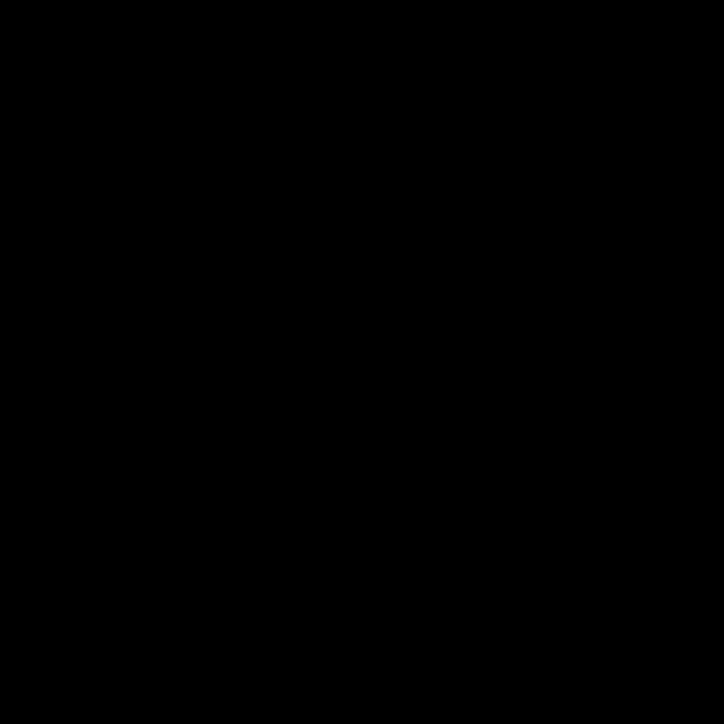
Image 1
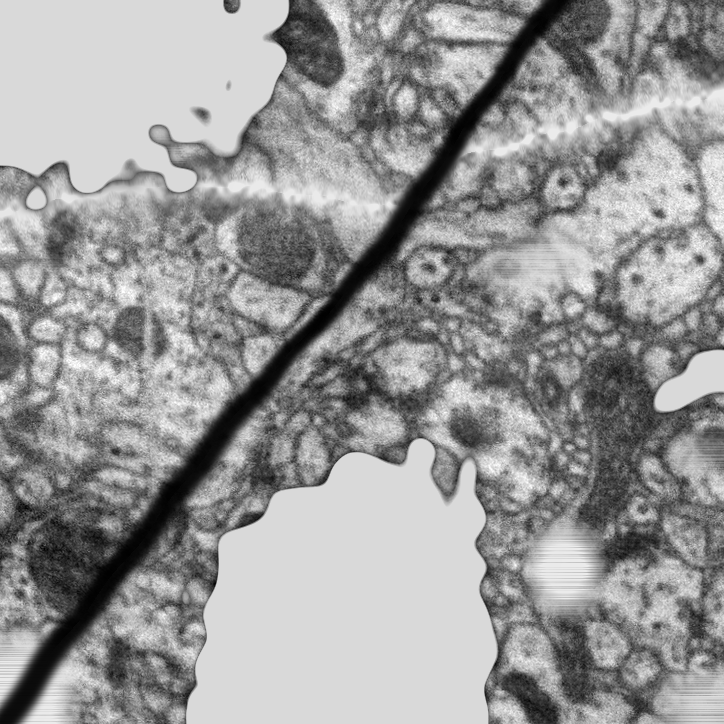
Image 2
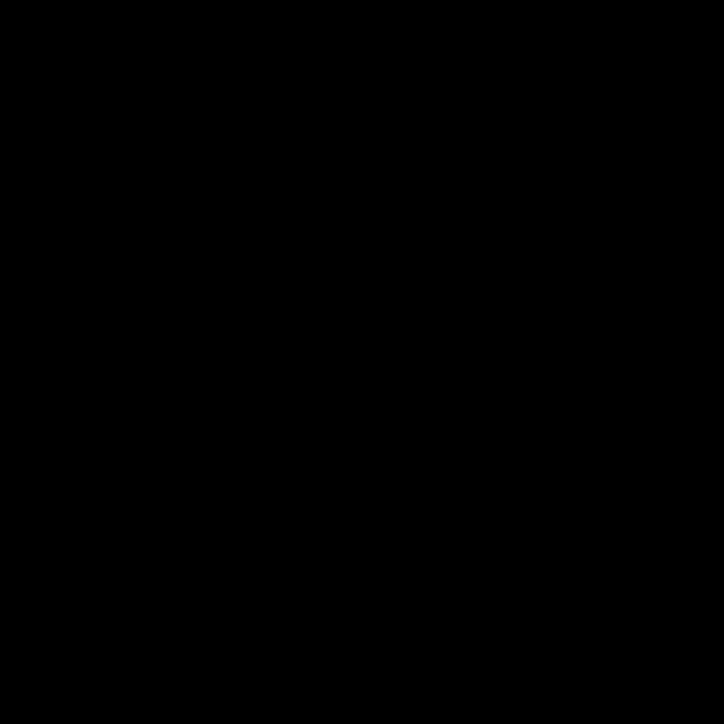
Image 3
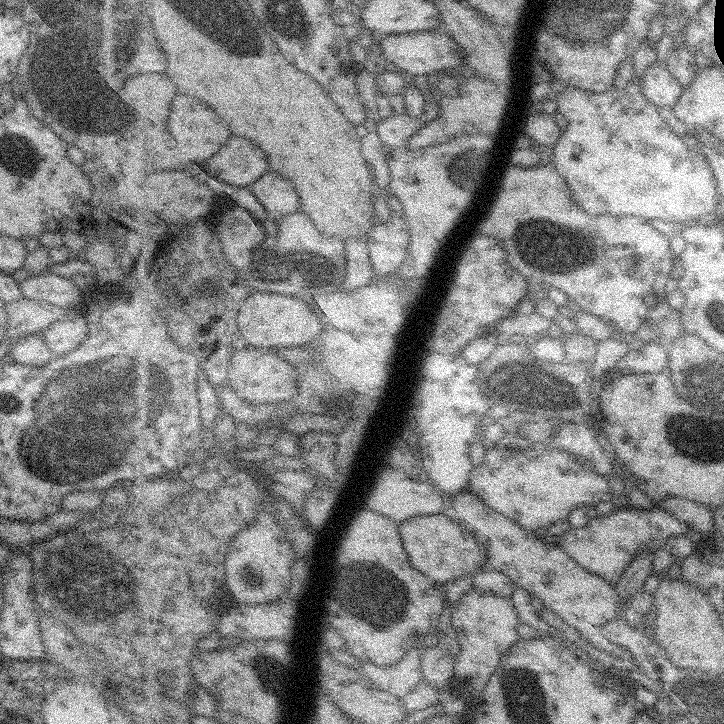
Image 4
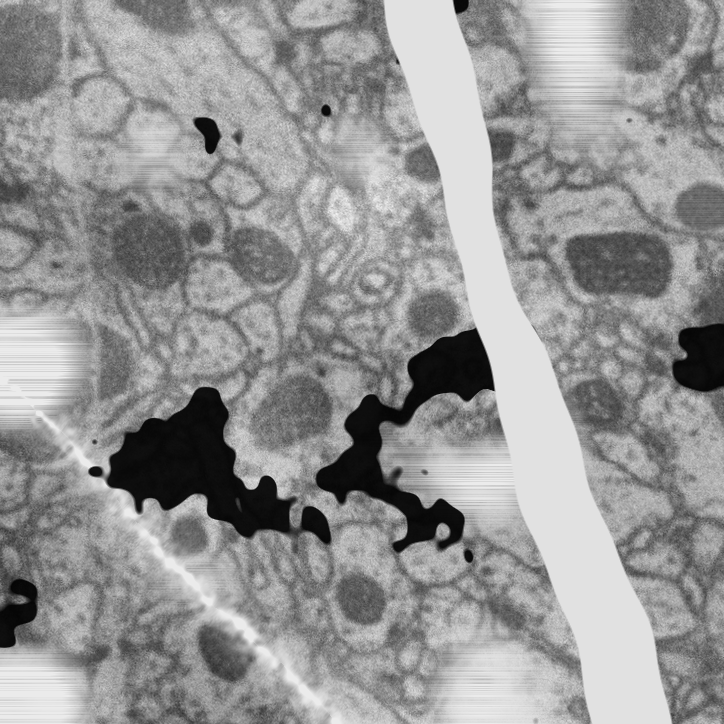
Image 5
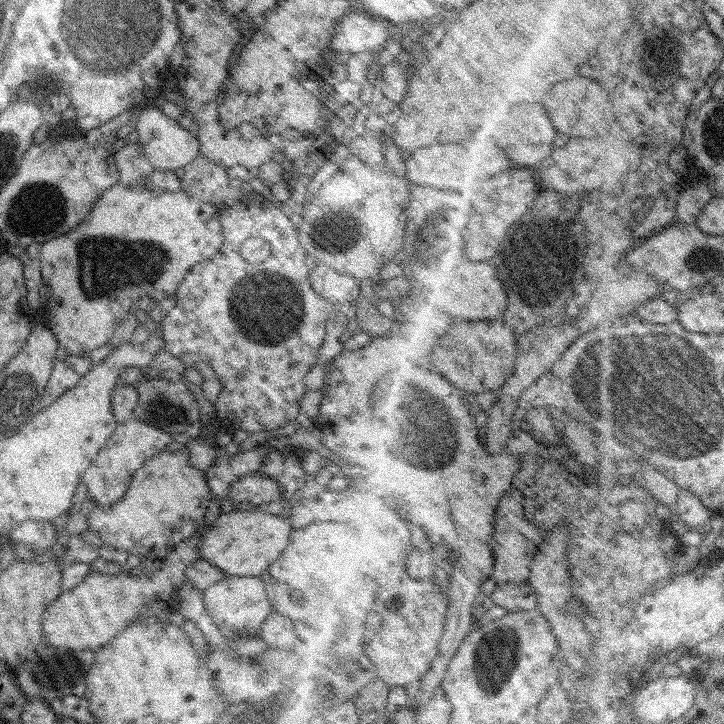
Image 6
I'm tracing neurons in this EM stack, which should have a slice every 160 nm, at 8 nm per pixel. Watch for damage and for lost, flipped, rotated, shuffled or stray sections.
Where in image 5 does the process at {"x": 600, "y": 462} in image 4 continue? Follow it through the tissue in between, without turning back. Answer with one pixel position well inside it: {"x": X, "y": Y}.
{"x": 623, "y": 446}

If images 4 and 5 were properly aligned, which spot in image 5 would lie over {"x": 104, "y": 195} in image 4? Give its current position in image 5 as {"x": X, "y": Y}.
{"x": 39, "y": 166}

